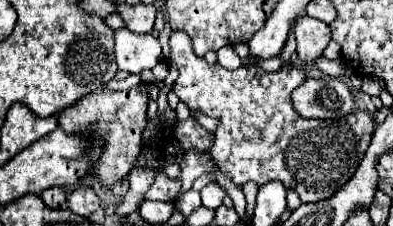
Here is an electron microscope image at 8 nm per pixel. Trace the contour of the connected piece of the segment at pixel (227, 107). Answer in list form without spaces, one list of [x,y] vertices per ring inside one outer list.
[[[171,32],[169,36],[169,58],[167,66],[175,66],[179,76],[173,84],[173,92],[181,102],[189,104],[191,110],[203,110],[207,116],[221,118],[221,124],[215,130],[215,144],[211,156],[219,164],[221,172],[235,182],[239,188],[253,180],[263,186],[271,180],[279,180],[285,188],[293,188],[301,202],[319,202],[333,196],[357,170],[359,162],[365,156],[365,150],[373,138],[375,118],[365,110],[355,110],[349,116],[339,120],[307,120],[299,116],[291,104],[291,92],[305,80],[303,68],[283,68],[277,72],[263,72],[259,66],[243,64],[237,70],[225,70],[221,64],[207,64],[205,58],[195,56],[191,48],[191,38],[185,32]]]

